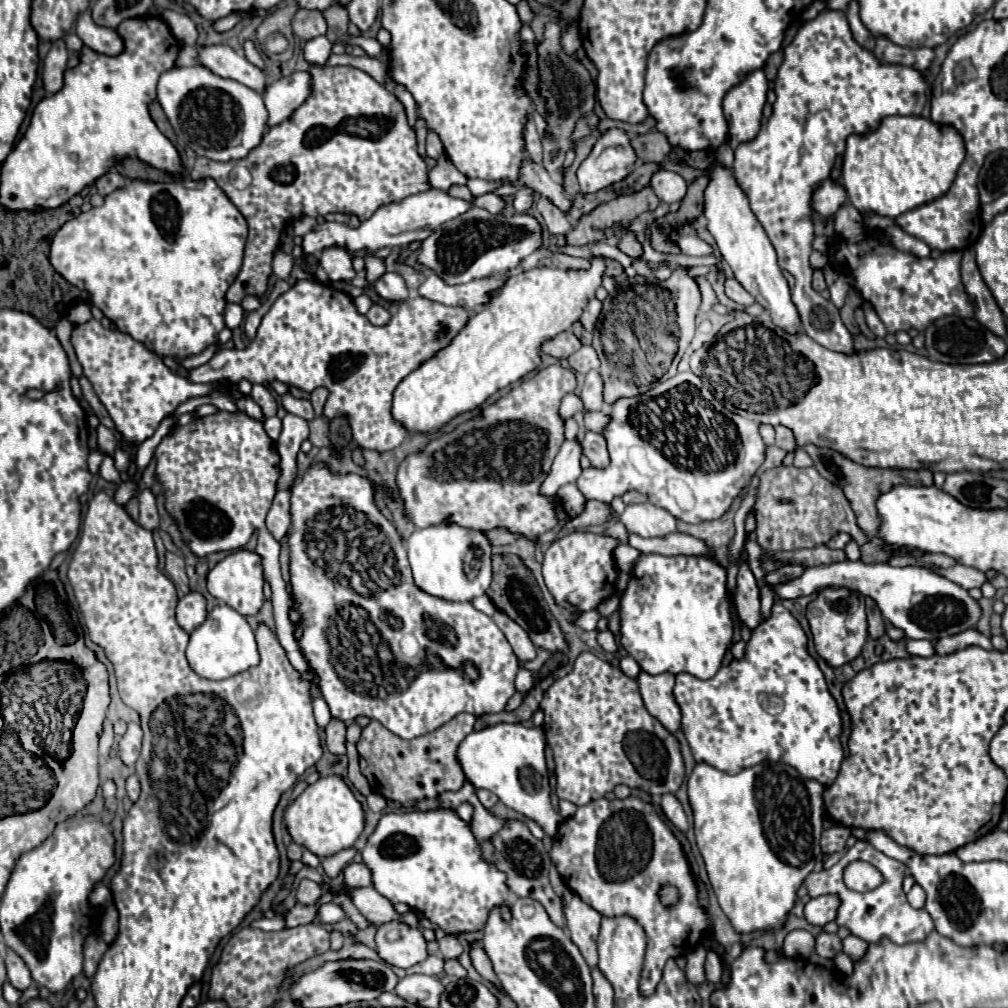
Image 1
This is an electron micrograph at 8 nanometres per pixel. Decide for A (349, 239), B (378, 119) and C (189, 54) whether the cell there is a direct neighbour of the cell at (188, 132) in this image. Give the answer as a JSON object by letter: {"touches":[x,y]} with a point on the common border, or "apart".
{"A":"apart","B":{"touches":[233,159]},"C":{"touches":[184,66]}}

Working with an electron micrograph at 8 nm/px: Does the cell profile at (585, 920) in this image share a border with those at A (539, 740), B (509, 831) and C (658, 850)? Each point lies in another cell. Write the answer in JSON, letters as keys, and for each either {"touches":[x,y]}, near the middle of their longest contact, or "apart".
{"A":"apart","B":{"touches":[563,912]},"C":{"touches":[584,901]}}

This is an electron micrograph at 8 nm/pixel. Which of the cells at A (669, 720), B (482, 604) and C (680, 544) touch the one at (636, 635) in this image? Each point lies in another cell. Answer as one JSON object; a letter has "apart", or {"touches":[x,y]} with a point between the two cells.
{"A":{"touches":[657,674]},"B":"apart","C":{"touches":[672,554]}}

